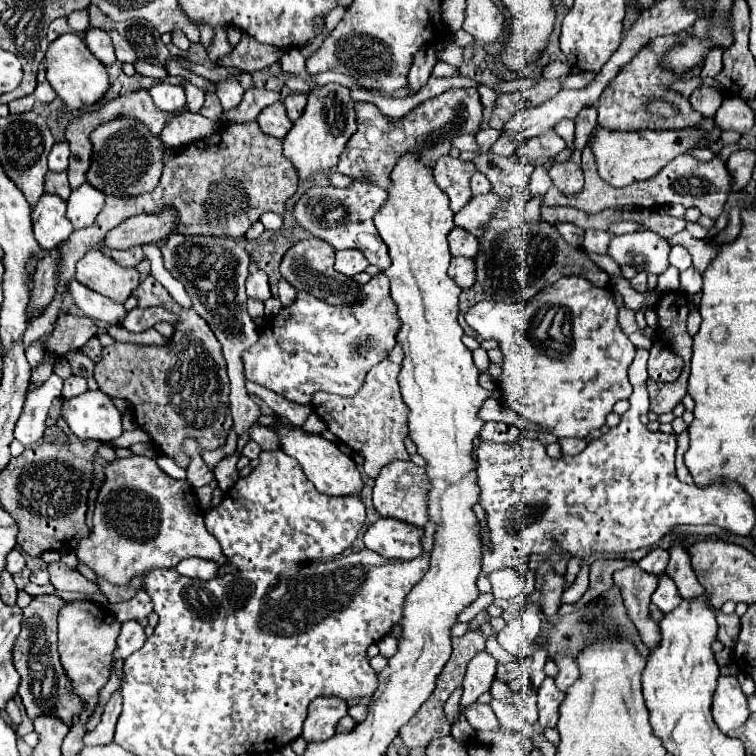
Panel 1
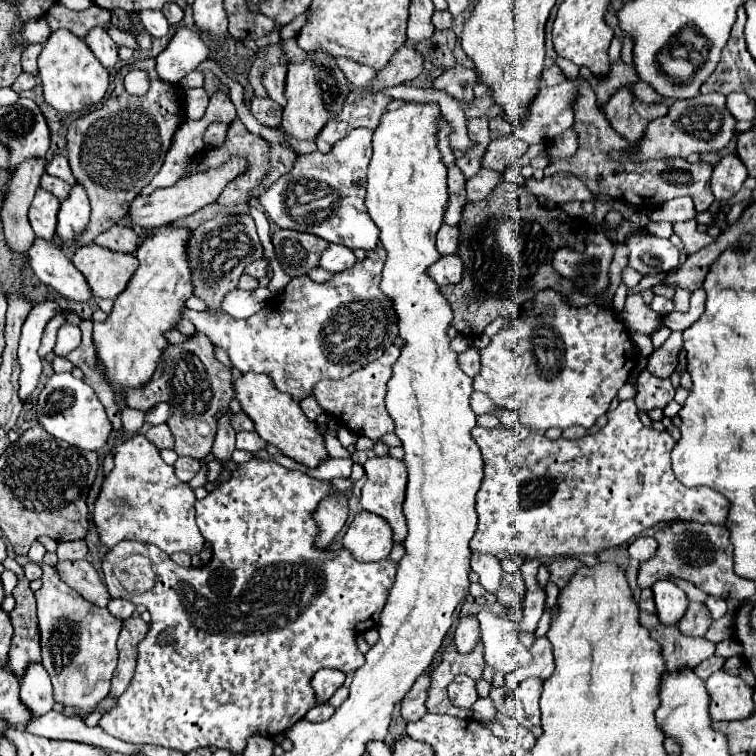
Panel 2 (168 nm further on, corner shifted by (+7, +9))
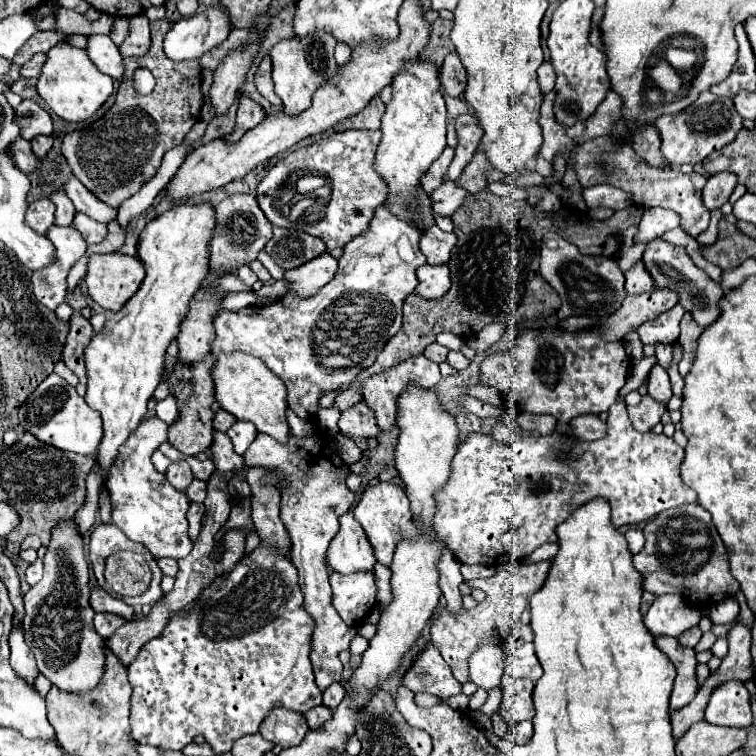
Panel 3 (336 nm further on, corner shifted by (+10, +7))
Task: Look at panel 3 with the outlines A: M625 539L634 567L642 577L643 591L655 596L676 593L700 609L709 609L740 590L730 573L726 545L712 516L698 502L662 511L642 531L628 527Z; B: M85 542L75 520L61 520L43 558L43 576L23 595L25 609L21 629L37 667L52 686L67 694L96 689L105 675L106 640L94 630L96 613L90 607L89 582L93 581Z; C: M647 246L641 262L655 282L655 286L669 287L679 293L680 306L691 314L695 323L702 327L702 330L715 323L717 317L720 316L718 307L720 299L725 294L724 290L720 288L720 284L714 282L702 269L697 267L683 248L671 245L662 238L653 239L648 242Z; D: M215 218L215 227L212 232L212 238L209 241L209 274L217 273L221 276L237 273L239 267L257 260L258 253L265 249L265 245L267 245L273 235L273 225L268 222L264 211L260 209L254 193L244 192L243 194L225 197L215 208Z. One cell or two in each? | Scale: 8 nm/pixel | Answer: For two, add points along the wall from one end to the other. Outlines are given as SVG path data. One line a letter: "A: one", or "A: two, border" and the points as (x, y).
A: two, border (643, 530), (643, 546), (633, 555)
B: one
C: one
D: one

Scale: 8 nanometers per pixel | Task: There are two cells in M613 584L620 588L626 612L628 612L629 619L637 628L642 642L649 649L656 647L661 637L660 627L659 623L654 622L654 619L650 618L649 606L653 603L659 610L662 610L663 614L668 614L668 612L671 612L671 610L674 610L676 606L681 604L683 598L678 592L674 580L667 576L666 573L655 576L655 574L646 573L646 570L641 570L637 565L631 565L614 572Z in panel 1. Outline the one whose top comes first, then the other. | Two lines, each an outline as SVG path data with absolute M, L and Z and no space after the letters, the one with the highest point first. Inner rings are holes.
M637 565L627 566L613 574L614 586L620 588L626 612L637 628L642 642L649 649L656 647L660 641L659 623L649 616L651 596L658 585L658 576L646 573Z
M666 573L659 574L658 585L652 593L651 603L657 606L659 610L662 610L663 614L668 614L681 604L682 599L674 580Z

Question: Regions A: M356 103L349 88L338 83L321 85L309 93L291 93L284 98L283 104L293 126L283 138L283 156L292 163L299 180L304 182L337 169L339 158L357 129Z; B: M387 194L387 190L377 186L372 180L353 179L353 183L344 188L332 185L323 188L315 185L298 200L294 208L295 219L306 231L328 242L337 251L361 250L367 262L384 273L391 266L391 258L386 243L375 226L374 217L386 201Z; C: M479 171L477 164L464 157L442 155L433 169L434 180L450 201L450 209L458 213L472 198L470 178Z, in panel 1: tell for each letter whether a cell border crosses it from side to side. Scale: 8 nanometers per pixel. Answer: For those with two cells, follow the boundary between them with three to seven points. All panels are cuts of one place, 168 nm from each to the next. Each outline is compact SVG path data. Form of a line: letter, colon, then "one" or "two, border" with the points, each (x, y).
A: two, border (307, 93), (303, 112), (292, 122)
B: one
C: one

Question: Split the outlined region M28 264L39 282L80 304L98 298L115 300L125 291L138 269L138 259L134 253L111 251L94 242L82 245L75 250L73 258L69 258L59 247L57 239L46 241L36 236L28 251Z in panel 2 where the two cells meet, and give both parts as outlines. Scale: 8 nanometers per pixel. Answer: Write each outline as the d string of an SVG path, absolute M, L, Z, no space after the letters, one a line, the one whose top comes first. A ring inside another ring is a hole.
M35 236L28 251L28 264L31 266L31 270L39 282L52 287L52 289L55 289L65 298L73 299L80 304L93 299L91 289L85 277L77 270L77 267L72 262L72 258L69 258L63 252L63 249L59 247L57 239L46 241L41 237Z
M95 242L76 249L72 262L85 277L95 300L115 300L125 291L138 269L138 259L134 253L111 251Z

